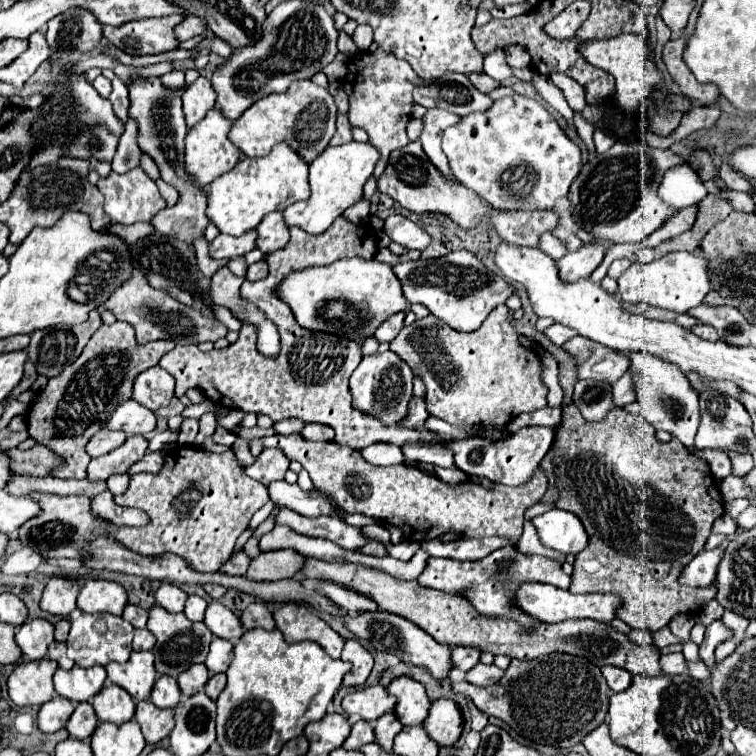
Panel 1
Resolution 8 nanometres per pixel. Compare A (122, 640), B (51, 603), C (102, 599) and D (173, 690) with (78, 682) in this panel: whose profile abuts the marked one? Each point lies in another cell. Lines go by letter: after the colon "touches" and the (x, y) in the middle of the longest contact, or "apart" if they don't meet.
A: touches (90, 666)
B: apart
C: apart
D: apart

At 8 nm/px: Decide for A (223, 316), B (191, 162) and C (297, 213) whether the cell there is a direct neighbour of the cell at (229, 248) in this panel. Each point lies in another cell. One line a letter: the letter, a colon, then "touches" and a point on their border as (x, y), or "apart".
A: apart
B: apart
C: apart

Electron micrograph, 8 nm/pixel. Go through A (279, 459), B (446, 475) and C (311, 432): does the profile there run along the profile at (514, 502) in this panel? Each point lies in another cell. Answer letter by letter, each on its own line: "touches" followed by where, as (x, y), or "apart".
A: touches (281, 450)
B: touches (449, 482)
C: touches (314, 440)

